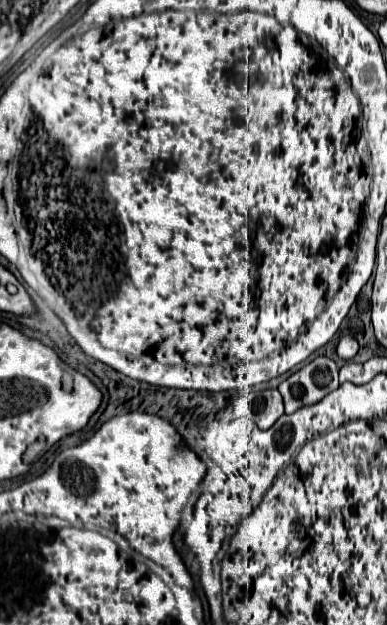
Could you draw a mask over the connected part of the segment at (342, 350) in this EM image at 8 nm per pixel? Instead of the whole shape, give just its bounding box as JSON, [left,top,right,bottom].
[337,335,359,361]

